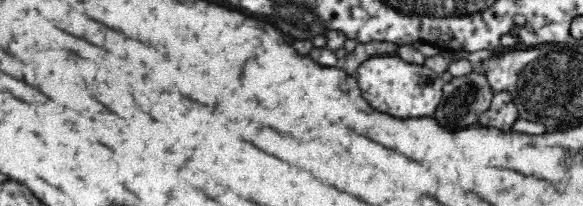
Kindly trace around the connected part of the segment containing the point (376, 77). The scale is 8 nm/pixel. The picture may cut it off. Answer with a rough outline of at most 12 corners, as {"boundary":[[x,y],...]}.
{"boundary":[[398,56],[366,60],[362,96],[396,118],[424,118],[446,85]]}

